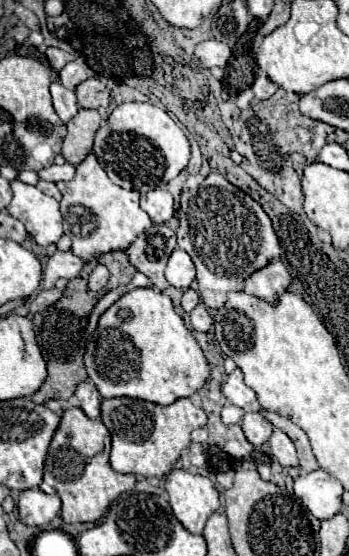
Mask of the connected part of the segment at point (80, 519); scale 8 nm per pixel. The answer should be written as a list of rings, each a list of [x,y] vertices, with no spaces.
[[[79,407],[65,409],[61,423],[49,445],[40,489],[57,493],[63,501],[61,519],[65,523],[93,523],[101,519],[109,503],[135,485],[135,475],[123,475],[109,465],[111,433],[101,419],[89,419]]]

